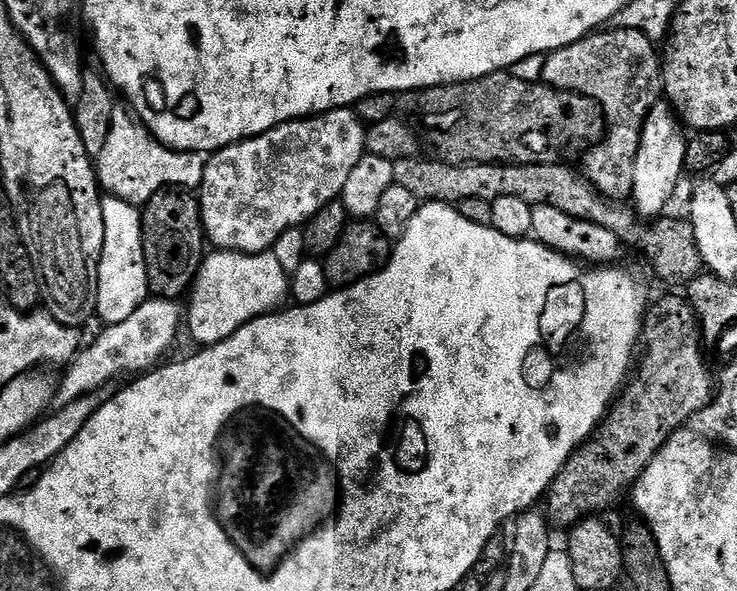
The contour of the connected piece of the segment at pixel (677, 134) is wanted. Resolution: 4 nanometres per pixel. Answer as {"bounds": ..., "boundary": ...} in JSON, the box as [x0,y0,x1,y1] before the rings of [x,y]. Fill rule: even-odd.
{"bounds":[631,102,688,217],"boundary":[[[661,102],[654,105],[652,112],[648,115],[648,122],[644,125],[644,137],[638,150],[636,173],[634,174],[634,190],[631,195],[631,199],[636,200],[634,208],[641,217],[659,217],[665,211],[663,208],[667,206],[668,199],[675,194],[676,187],[680,184],[680,175],[684,172],[684,159],[688,156],[688,144],[684,141],[683,131],[685,132],[685,129],[678,123],[671,103]]]}

